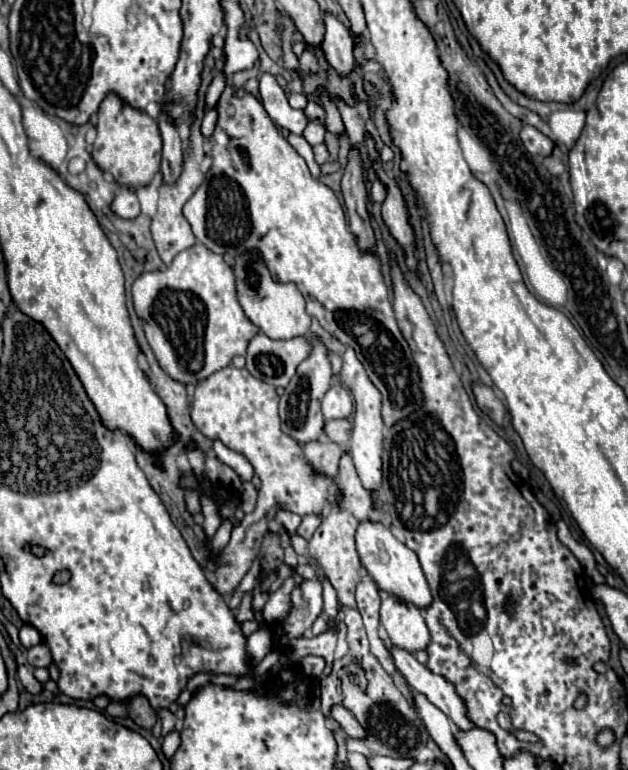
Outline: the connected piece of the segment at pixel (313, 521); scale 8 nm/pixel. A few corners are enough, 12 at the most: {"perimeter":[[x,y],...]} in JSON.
{"perimeter":[[307,514],[297,528],[297,534],[309,540],[319,528],[321,514]]}

